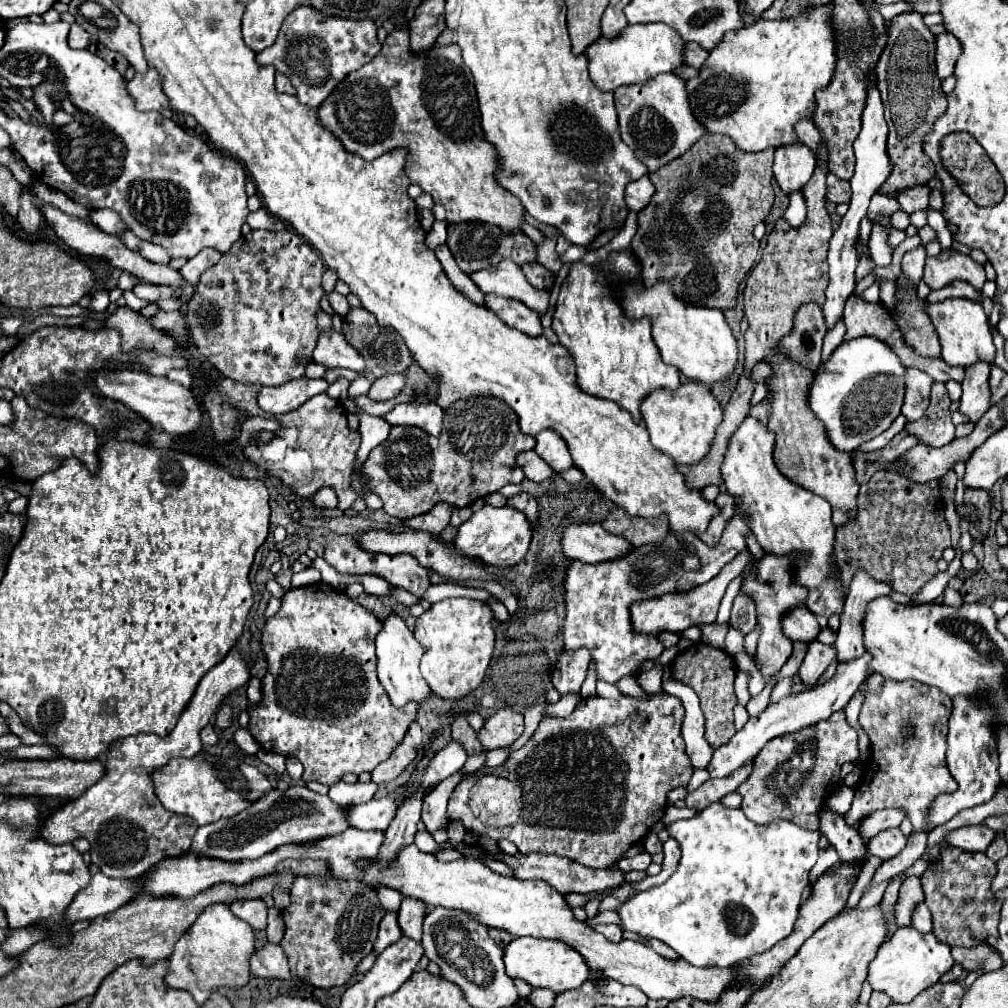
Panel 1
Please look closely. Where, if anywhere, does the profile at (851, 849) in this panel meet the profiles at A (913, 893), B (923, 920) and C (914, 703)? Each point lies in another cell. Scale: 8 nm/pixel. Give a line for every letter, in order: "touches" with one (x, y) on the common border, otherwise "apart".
A: apart
B: apart
C: touches (848, 823)

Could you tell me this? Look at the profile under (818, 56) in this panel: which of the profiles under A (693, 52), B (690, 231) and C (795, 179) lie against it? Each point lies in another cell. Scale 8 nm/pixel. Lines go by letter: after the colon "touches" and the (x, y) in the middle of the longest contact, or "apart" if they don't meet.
A: touches (704, 61)
B: touches (736, 143)
C: touches (786, 144)

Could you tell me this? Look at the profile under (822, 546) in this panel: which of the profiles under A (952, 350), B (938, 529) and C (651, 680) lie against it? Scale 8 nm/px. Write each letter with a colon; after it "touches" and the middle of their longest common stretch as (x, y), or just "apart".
A: apart
B: touches (834, 563)
C: apart

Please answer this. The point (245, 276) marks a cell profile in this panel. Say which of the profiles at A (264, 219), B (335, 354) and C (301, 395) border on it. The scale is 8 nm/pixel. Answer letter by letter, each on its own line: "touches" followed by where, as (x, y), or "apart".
A: touches (270, 230)
B: touches (315, 344)
C: touches (282, 383)

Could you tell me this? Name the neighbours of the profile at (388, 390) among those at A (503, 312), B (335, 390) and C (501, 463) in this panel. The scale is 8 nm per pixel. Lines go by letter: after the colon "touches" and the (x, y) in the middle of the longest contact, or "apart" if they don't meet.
A: apart
B: apart
C: apart

